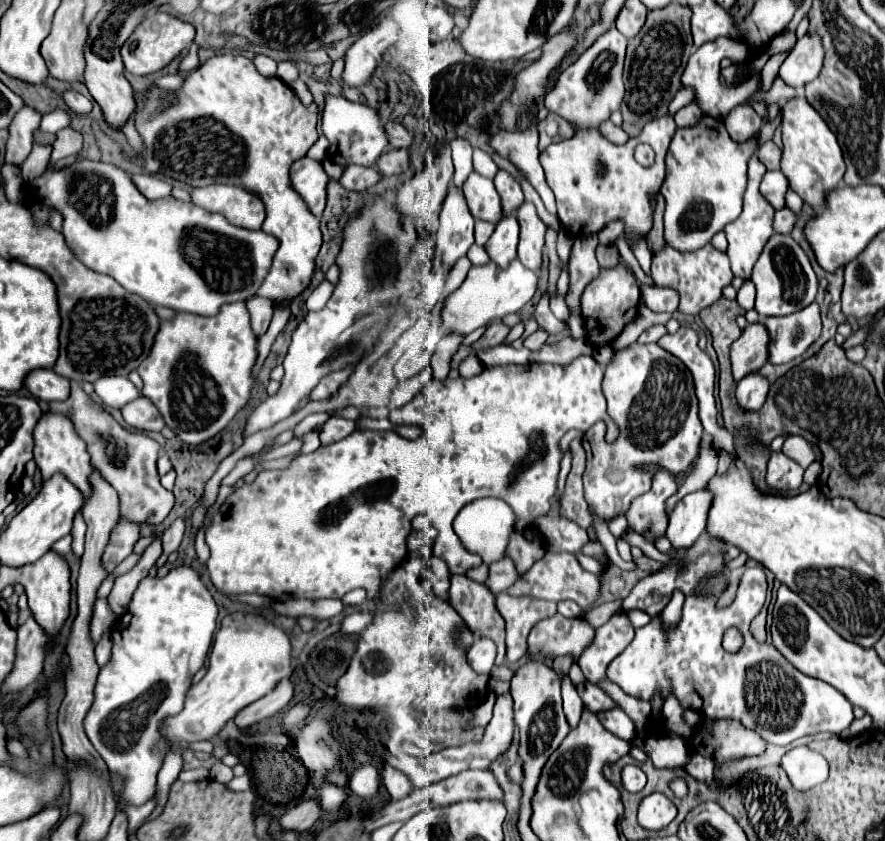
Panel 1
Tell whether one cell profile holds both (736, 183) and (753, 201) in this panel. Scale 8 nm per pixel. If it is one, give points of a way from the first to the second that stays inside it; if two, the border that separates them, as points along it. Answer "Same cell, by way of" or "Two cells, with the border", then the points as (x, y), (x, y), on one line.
Two cells, with the border (724, 230), (724, 227), (733, 220), (736, 220), (742, 212), (743, 196), (748, 184), (748, 161), (757, 154)

